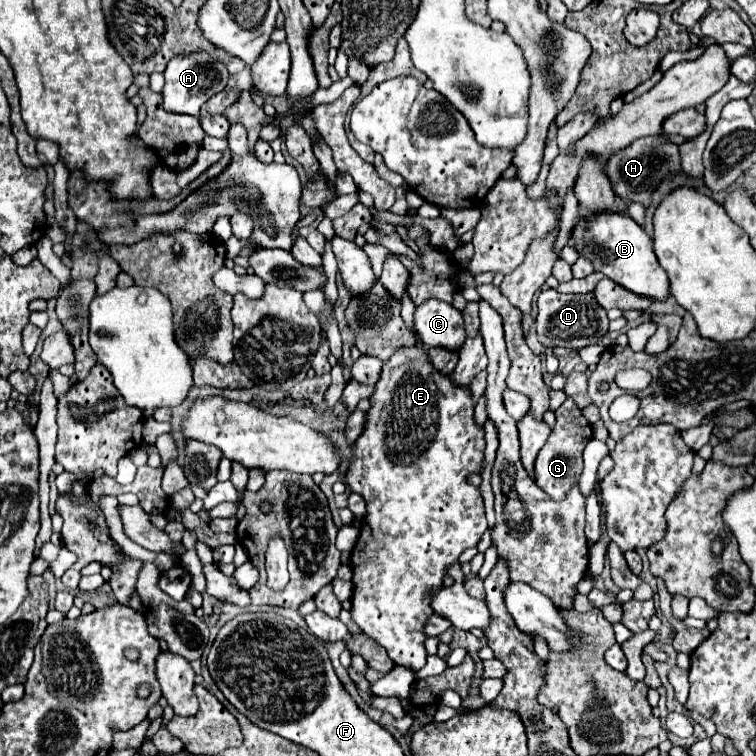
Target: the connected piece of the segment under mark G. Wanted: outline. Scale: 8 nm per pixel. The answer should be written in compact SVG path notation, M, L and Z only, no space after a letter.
M570 398L556 410L556 422L552 428L552 434L548 436L548 442L538 452L534 472L536 472L536 484L554 500L562 502L566 496L566 490L578 480L578 474L582 472L582 450L592 438L592 426L582 416L582 411Z

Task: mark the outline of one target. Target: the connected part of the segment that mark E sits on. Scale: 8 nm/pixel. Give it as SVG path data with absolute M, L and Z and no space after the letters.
M400 346L396 348L396 352L384 362L380 378L374 386L374 392L370 396L370 410L366 412L366 422L364 422L364 430L358 436L358 440L352 446L352 462L348 466L346 472L346 486L360 494L366 500L366 516L362 518L362 526L360 526L360 536L356 540L356 546L352 548L352 556L350 556L350 568L352 568L352 584L354 584L354 592L352 592L352 620L362 628L364 634L368 634L370 638L374 638L380 646L386 648L388 656L394 660L394 664L398 666L406 666L412 670L420 670L426 664L426 648L424 648L424 626L428 622L428 618L434 614L432 610L432 598L434 594L444 586L444 578L448 574L448 566L452 566L454 562L458 562L458 556L466 550L478 544L480 536L484 534L484 530L488 528L486 524L486 516L484 516L484 504L482 504L482 496L480 490L476 486L472 486L468 482L468 474L482 472L482 462L484 462L484 428L476 424L474 420L474 398L470 388L458 386L454 384L454 380L450 378L450 374L442 374L440 370L436 370L432 366L432 362L428 362L428 350L424 346Z

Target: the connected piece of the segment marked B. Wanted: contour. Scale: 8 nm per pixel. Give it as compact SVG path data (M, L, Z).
M604 210L592 216L578 214L578 222L572 228L572 240L576 252L586 258L596 272L612 278L626 290L642 296L650 296L654 300L664 300L668 296L668 276L666 270L658 266L652 250L652 238L636 224L628 212L612 212Z

